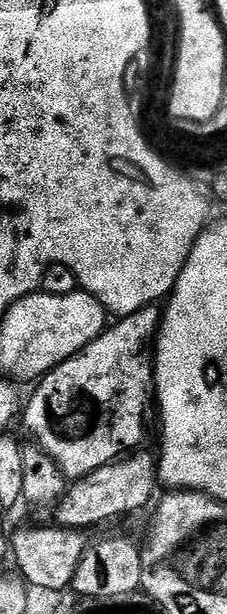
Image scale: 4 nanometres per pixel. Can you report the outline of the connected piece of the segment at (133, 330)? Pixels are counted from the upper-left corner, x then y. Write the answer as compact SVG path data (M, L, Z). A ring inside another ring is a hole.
M152 305L141 309L132 315L124 315L118 321L112 322L103 334L98 335L92 343L85 345L85 349L81 353L77 353L73 357L69 357L61 365L54 367L49 374L44 375L42 379L38 380L35 392L31 395L31 400L26 400L25 406L21 411L21 423L23 419L23 427L29 434L35 438L34 446L42 451L49 459L55 461L55 466L62 471L69 481L77 479L84 479L89 473L93 473L102 467L110 467L112 463L116 462L120 457L126 456L128 453L134 452L135 447L143 439L143 434L147 431L147 418L150 417L151 411L153 415L153 388L157 383L157 376L155 373L155 361L152 355L152 347L156 342L159 325L161 322L161 311L158 306Z

